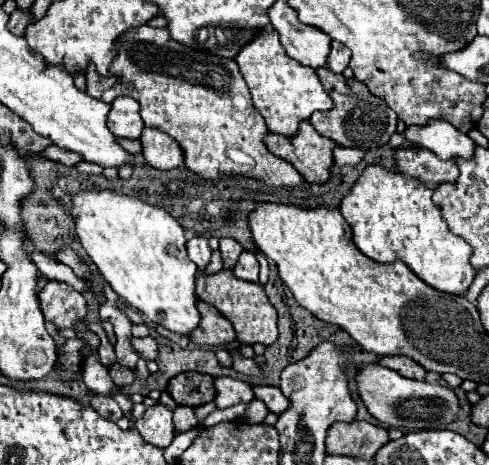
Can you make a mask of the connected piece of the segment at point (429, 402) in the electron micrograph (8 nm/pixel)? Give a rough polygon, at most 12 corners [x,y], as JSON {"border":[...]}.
{"border":[[380,364],[354,376],[386,426],[436,430],[460,410],[448,386],[408,380]]}

